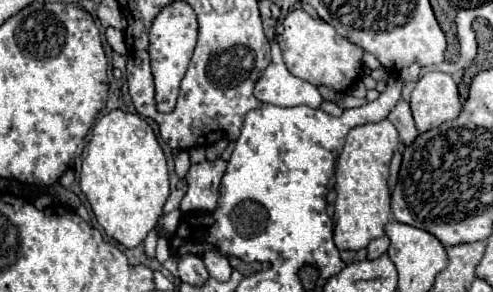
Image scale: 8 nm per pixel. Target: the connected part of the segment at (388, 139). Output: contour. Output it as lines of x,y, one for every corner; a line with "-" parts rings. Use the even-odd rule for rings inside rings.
389,120
377,124
357,126
347,134
345,148
337,160
335,172
335,214
333,218
333,239
339,250
361,250
379,236
385,234
385,224
389,220
389,162
399,146
399,134

